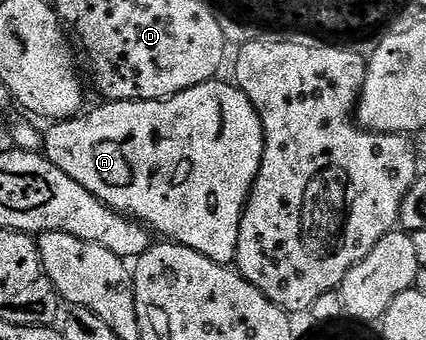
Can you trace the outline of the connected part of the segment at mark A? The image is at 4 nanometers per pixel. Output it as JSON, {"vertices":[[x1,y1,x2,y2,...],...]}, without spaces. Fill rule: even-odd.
{"vertices":[[219,79,207,80,205,84,194,86,190,90,178,93,169,100,155,100,154,102,111,102,101,103,101,108,96,108,93,112,85,111,79,117,80,128,75,128,72,122,56,122,51,125,49,132,45,131,42,136,42,152,47,156,62,174,70,174,78,186,86,186,90,194,94,194,106,206,110,206,116,212,120,212,134,220,139,220,141,224,147,226,153,233,167,238,169,241,186,246,206,258,210,262,218,262,225,266,231,265,236,258,236,247,238,246,238,230,240,229,240,219,244,216,244,205,247,204,249,196,252,195,252,187,256,181,258,170,262,166,262,154,264,153,264,131,259,114,254,110,250,98,235,83,220,84]]}

